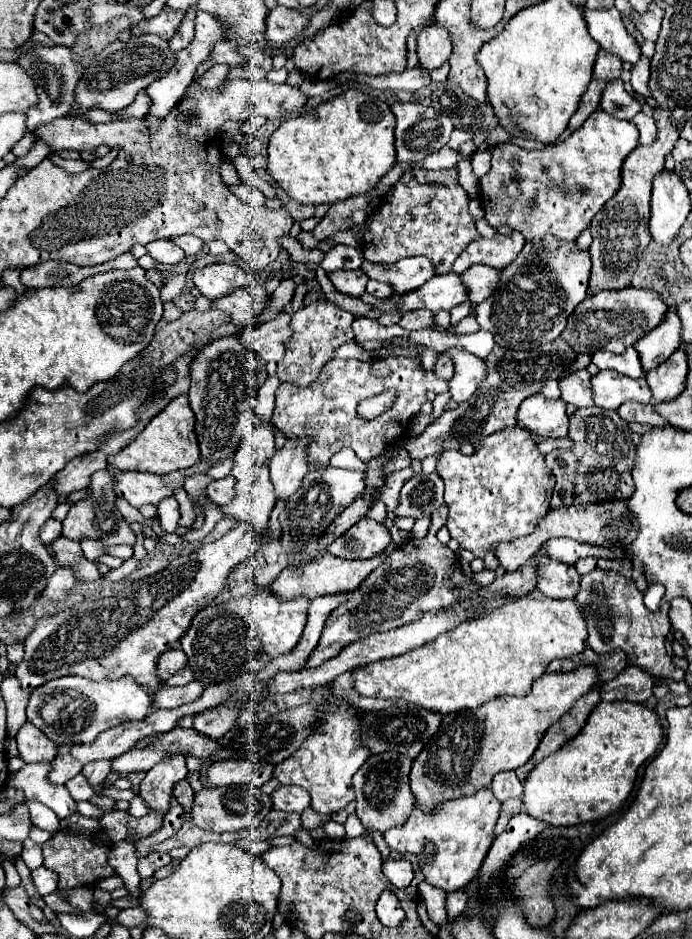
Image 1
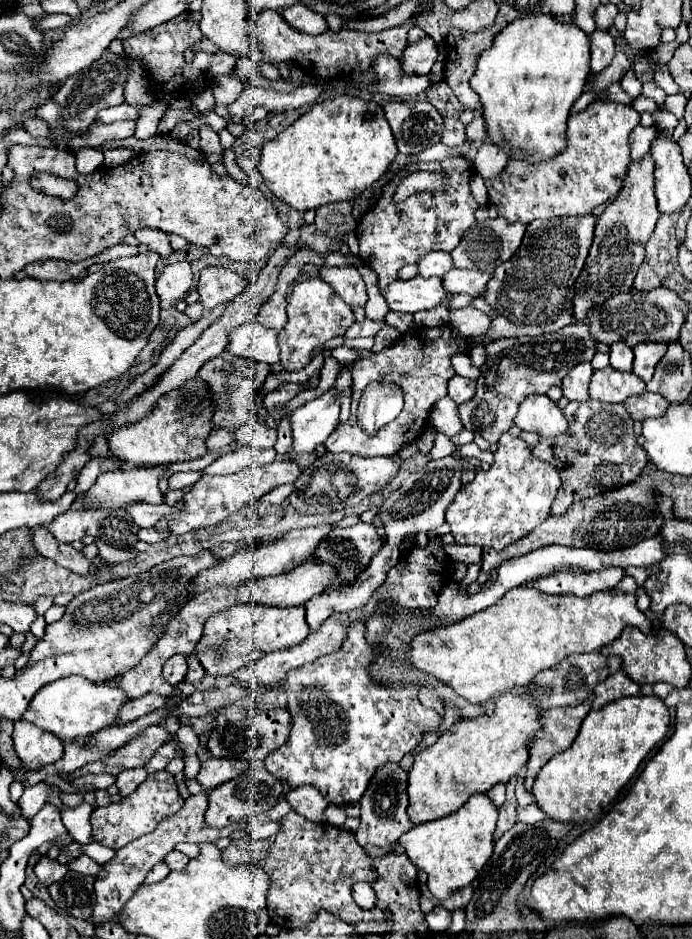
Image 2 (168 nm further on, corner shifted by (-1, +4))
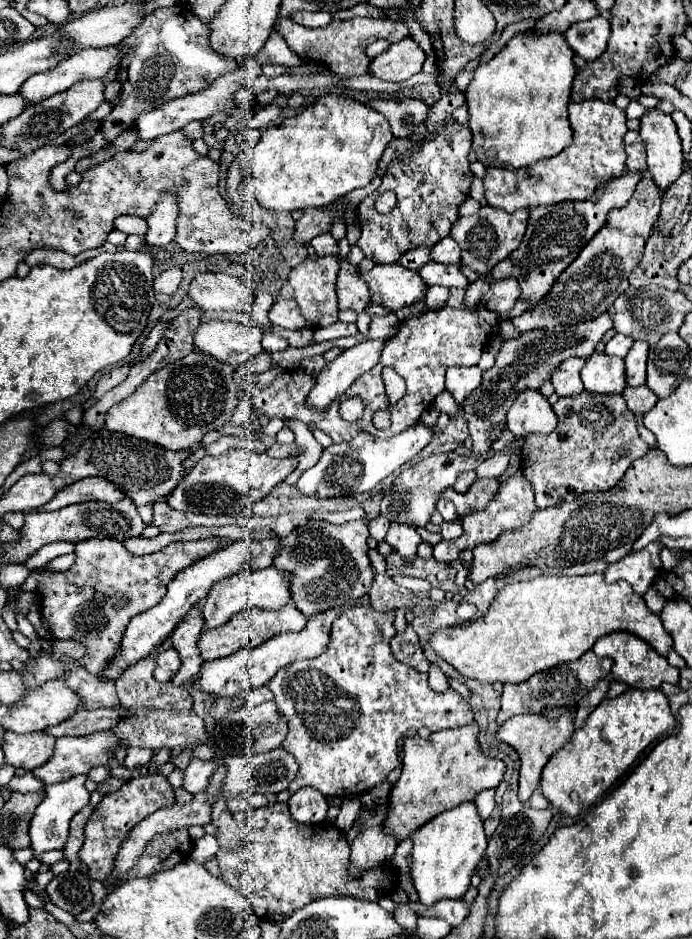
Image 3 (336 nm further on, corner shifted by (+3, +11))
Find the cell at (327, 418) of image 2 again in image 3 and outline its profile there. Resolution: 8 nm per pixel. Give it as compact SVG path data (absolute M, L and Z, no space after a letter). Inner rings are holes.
M366 340L344 350L336 360L328 362L318 374L314 388L306 396L306 406L318 412L328 410L328 406L340 398L360 374L378 364L382 348L384 340Z

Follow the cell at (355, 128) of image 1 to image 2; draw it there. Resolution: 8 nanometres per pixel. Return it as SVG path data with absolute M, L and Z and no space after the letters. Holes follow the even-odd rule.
M336 95L334 99L324 99L320 103L314 103L300 119L296 119L280 133L280 139L276 135L272 141L264 143L258 169L264 177L266 187L280 201L284 201L292 209L308 211L328 203L352 201L360 197L388 171L396 155L398 149L394 143L394 135L390 131L390 125L386 123L382 107L376 103L362 101L360 97L354 95Z

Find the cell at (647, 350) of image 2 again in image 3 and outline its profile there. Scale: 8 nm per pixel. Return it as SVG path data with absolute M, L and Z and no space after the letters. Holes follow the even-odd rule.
M636 340L624 358L626 362L626 376L628 386L638 386L646 382L646 360L648 360L648 344L642 340Z

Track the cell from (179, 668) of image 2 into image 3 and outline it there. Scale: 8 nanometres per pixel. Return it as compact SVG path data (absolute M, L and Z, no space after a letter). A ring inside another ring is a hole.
M168 648L168 650L164 650L164 652L158 654L154 678L160 680L160 682L168 682L168 680L172 680L172 676L176 674L178 668L180 668L178 652L174 652L174 648Z

